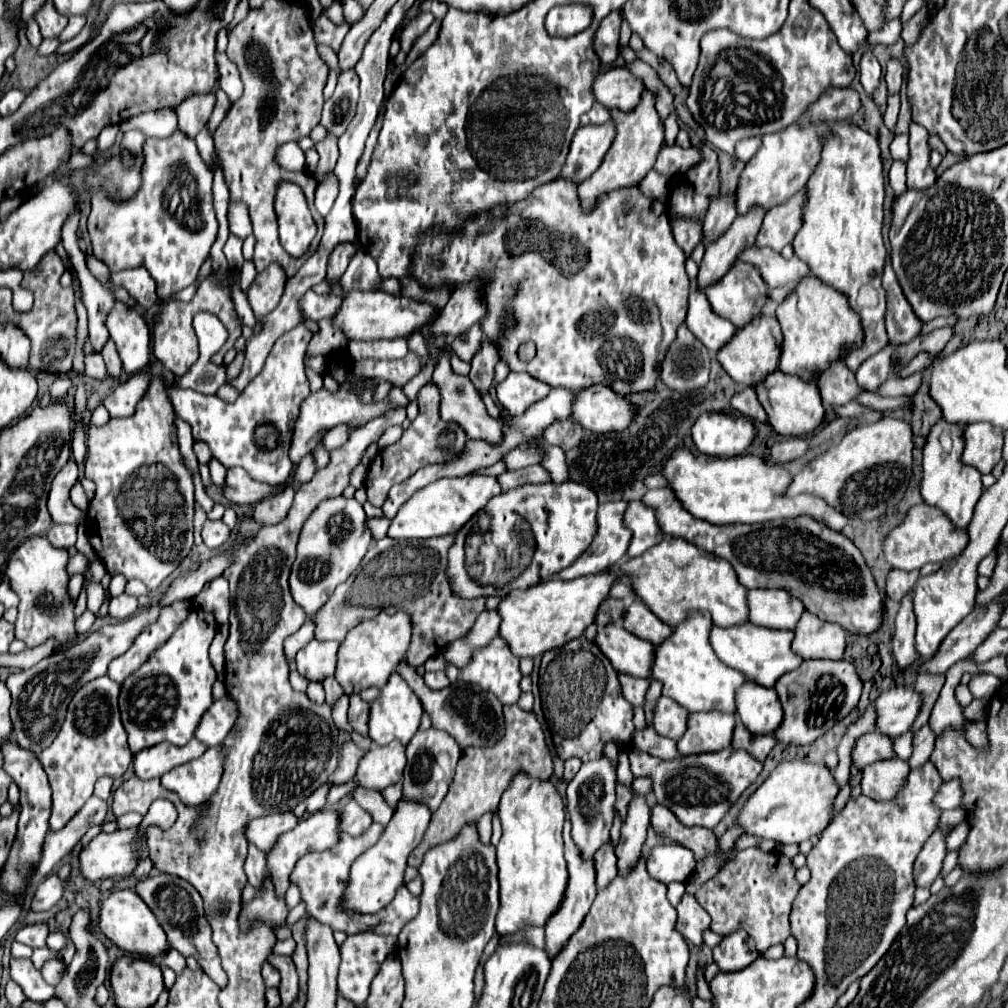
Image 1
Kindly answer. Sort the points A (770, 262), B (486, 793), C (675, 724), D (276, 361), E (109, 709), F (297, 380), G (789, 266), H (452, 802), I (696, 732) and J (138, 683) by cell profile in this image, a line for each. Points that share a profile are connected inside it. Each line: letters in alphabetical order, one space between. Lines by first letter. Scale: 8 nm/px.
A G
B H
C
D F
E
I
J

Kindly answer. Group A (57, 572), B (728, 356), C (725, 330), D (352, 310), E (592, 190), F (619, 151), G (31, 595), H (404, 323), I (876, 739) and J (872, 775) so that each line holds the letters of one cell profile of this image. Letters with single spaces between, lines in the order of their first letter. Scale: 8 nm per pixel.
A G
B
C
D H
E F
I
J

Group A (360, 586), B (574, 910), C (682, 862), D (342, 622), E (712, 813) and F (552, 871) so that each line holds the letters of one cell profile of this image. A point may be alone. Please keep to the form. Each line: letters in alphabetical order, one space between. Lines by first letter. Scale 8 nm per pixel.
A D
B
C
E
F

